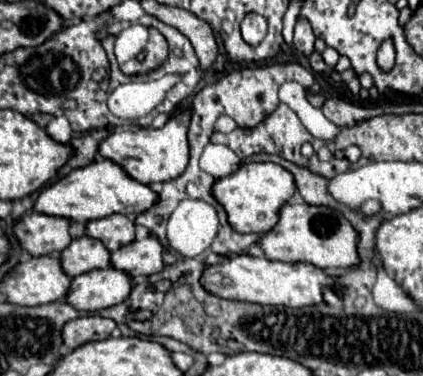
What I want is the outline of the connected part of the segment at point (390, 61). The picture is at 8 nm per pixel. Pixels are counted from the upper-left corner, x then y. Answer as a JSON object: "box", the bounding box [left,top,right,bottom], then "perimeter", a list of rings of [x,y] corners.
{"box":[377,39,395,71],"perimeter":[[[391,39],[385,40],[378,49],[377,63],[383,71],[390,71],[395,64],[394,45]]]}

